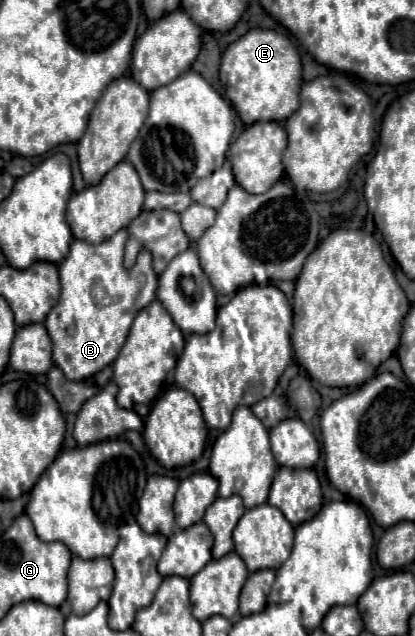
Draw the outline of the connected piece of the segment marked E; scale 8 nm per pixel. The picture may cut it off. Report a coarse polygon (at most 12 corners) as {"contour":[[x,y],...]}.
{"contour":[[250,29],[222,53],[220,81],[246,125],[298,109],[298,49]]}

